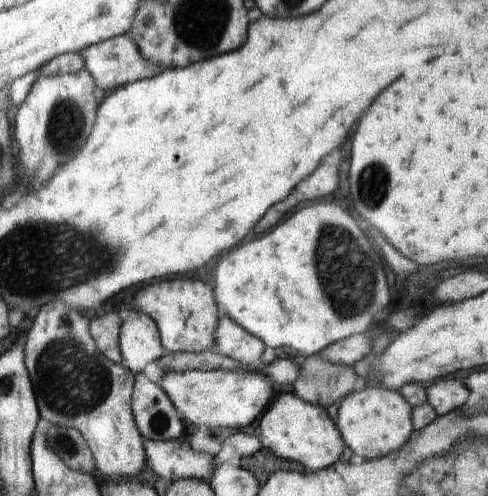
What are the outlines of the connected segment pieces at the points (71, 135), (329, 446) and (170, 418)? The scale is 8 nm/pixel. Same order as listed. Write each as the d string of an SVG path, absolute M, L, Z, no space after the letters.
M86 69L77 73L40 76L32 84L22 106L12 112L16 146L20 148L16 154L20 154L22 172L36 180L38 186L48 182L50 176L58 172L58 166L70 160L72 152L76 152L86 136L90 136L99 105L94 95L96 86Z
M288 390L264 410L259 428L262 449L280 458L304 464L307 472L318 472L332 466L344 452L345 442L327 409L304 402Z
M142 373L136 375L134 392L132 392L132 412L136 426L146 440L178 440L182 438L182 419L174 408L168 395L159 387L152 383L148 377Z

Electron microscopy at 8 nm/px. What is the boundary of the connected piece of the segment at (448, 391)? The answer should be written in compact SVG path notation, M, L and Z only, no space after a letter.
M435 380L427 385L426 403L434 407L437 416L446 416L461 409L470 395L466 385L458 380Z

